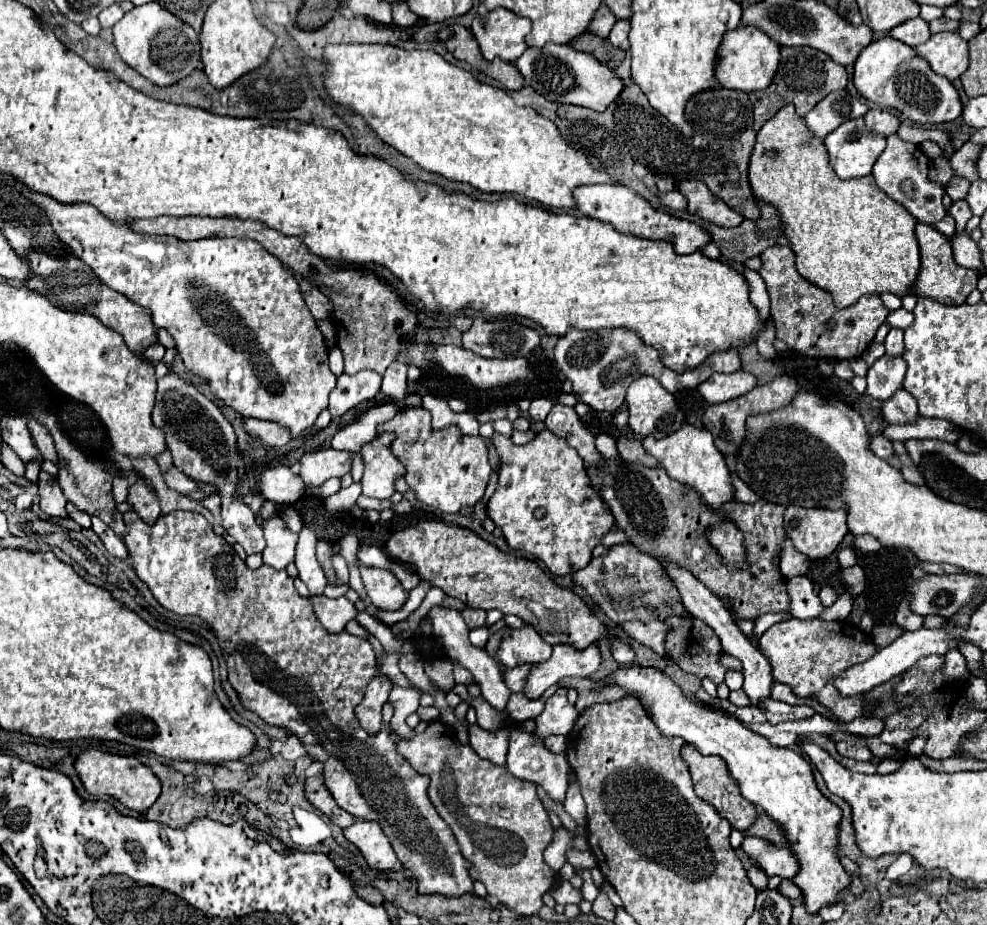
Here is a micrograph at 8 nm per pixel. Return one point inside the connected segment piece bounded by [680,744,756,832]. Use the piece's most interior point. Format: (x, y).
(712, 782)

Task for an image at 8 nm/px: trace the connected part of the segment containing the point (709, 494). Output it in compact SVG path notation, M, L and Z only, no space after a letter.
M682 424L682 428L662 440L644 438L644 448L666 468L668 476L684 486L690 486L704 504L718 510L722 504L734 500L732 474L724 462L724 456L716 450L712 434L704 428L696 428L690 424Z

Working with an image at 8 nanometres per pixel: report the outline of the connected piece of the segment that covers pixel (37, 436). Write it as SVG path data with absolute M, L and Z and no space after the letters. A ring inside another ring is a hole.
M28 420L28 426L30 426L30 432L34 434L34 442L38 444L38 450L40 454L46 458L46 460L52 460L54 464L58 464L58 454L56 454L56 446L54 446L54 440L48 432L48 428L36 420Z

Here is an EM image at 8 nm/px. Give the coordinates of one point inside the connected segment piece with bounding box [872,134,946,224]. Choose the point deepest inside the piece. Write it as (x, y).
(901, 171)

